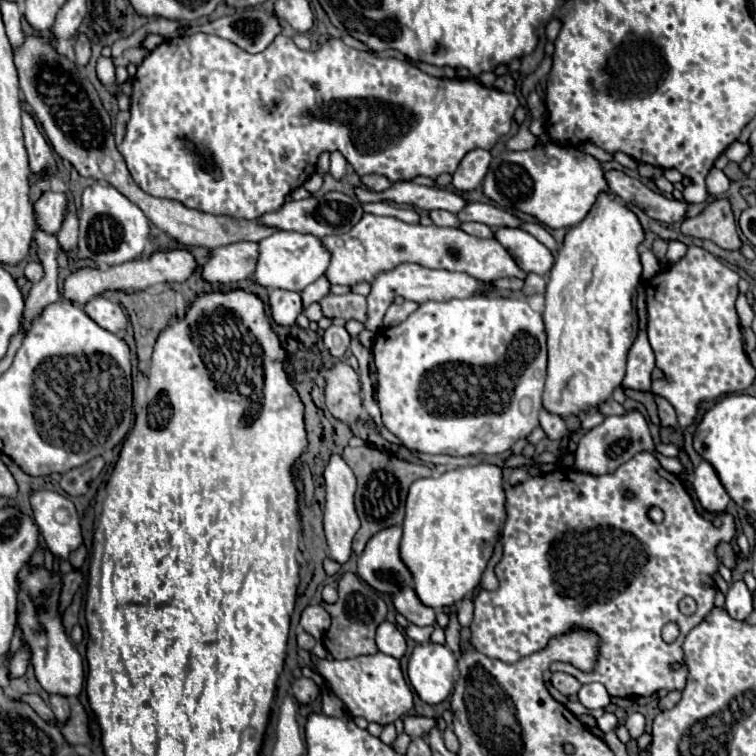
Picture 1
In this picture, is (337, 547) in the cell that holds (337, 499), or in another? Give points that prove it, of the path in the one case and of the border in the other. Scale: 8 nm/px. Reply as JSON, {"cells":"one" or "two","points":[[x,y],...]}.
{"cells":"one","points":[[337,541]]}

